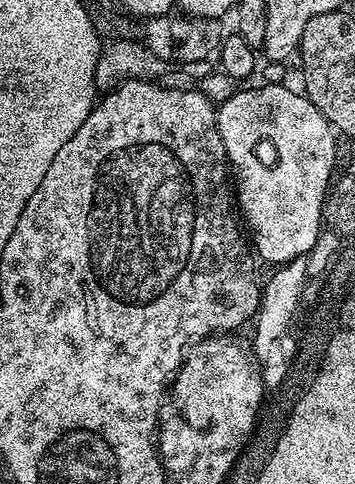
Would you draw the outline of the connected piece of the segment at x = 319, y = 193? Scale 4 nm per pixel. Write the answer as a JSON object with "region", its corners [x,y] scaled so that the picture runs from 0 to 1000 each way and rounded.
{"region":[[[755,171],[746,180],[665,188],[611,223],[608,260],[645,339],[659,347],[659,374],[665,370],[670,378],[668,421],[687,436],[701,469],[696,475],[724,529],[763,548],[823,541],[887,506],[901,486],[910,424],[935,378],[935,349],[946,337],[949,273],[935,262],[913,262],[918,246],[907,233],[890,238],[890,229],[868,221],[868,198],[834,188]]]}

